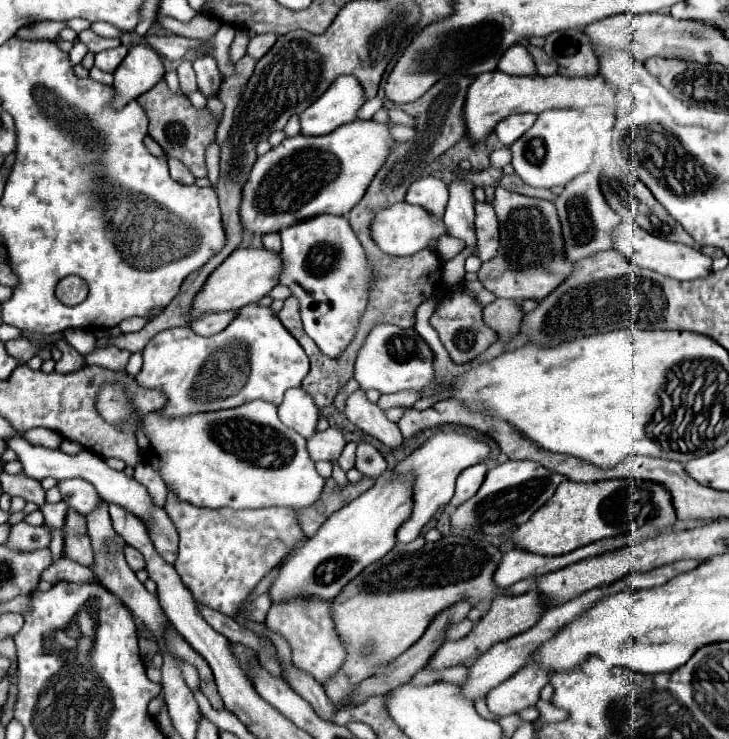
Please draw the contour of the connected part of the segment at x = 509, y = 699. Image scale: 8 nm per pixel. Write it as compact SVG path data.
M528 664L518 670L510 680L492 688L486 696L486 704L492 714L508 716L518 714L524 708L536 706L540 700L540 690L548 684L548 674L536 664Z

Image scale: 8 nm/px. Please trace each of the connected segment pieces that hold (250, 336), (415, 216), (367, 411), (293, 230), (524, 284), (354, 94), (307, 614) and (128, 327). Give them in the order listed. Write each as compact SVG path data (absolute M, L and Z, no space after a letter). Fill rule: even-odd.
M258 304L244 306L226 330L209 338L198 336L190 326L164 330L148 342L142 356L144 366L136 376L137 383L164 392L166 406L158 412L166 418L236 408L256 398L278 406L284 392L300 386L310 368L298 340L270 308Z
M398 202L398 204L392 204L390 208L380 210L374 216L370 234L382 252L388 252L390 256L412 256L418 250L424 250L432 238L440 238L442 234L446 234L446 228L440 220L430 216L424 208Z
M356 390L346 404L344 414L352 424L356 424L362 432L368 436L380 440L388 448L400 448L402 446L402 434L396 422L390 422L386 414L372 402L366 400L364 390Z
M314 216L288 226L282 236L282 276L280 284L290 288L300 302L300 316L306 334L322 354L338 358L354 338L358 320L366 310L374 268L344 216Z
M498 186L496 200L492 202L492 206L496 210L498 224L500 224L500 248L498 248L498 256L494 256L494 260L484 262L482 268L478 270L480 282L498 298L512 298L512 300L530 298L536 302L546 298L550 292L554 292L554 288L562 284L562 280L566 280L566 276L570 276L574 268L574 264L570 264L570 260L564 258L562 228L560 228L560 220L558 220L554 204L548 200L536 200L536 198L528 198L522 194L514 194Z
M340 76L314 104L310 104L300 114L300 134L304 136L324 136L334 132L338 126L354 122L358 108L364 104L364 92L362 86L354 76Z
M294 598L284 604L272 606L268 616L266 616L266 626L272 632L278 632L280 636L286 638L286 642L292 648L292 662L310 672L320 684L328 680L344 662L346 650L334 630L334 622L330 618L330 602L324 600L304 600L304 598Z
M130 318L130 320L124 320L122 324L120 324L120 330L124 332L124 334L128 334L128 332L138 332L138 330L142 330L144 328L144 324L146 324L148 320L146 318Z

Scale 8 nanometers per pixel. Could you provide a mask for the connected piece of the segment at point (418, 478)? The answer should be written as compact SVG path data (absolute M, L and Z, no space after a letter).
M436 432L424 446L420 446L408 458L398 462L398 466L394 468L394 474L398 474L398 476L414 474L414 484L412 484L412 502L414 504L412 504L410 518L396 532L396 540L404 542L404 544L412 542L422 532L422 528L430 522L430 518L436 514L436 510L446 506L452 500L456 476L464 468L484 462L488 458L488 452L490 452L488 444L476 442L470 436L464 436L458 432Z

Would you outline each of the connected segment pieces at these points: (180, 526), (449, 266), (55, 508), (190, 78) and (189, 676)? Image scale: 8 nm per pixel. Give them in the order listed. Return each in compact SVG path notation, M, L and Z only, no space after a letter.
M170 488L164 508L180 534L180 550L174 568L180 574L182 584L192 592L196 602L230 618L236 618L238 608L254 592L258 582L282 562L298 540L304 538L292 508L198 508L178 500Z
M464 248L456 258L448 260L444 266L442 266L442 280L448 284L448 286L454 286L454 284L460 284L460 280L464 280L464 260L466 256L470 256L472 250L470 248Z
M58 502L58 504L46 504L44 508L40 508L44 518L46 518L46 524L56 528L56 530L62 530L62 520L66 520L66 512L68 512L68 504L66 502Z
M182 60L178 66L178 78L180 78L180 88L184 92L194 92L196 90L196 76L190 60Z
M182 662L182 672L184 672L184 678L186 678L186 684L190 690L198 690L200 688L200 678L198 678L198 672L194 666L190 666L188 662Z

